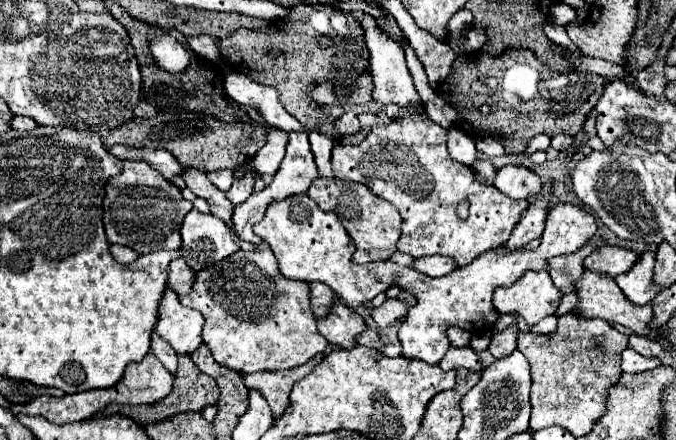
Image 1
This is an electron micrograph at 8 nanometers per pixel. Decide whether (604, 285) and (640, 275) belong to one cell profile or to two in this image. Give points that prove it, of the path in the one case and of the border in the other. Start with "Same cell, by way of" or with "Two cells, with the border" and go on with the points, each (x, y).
Two cells, with the border (615, 279), (617, 286), (619, 286), (629, 302), (637, 306), (645, 306), (645, 304), (652, 303)

